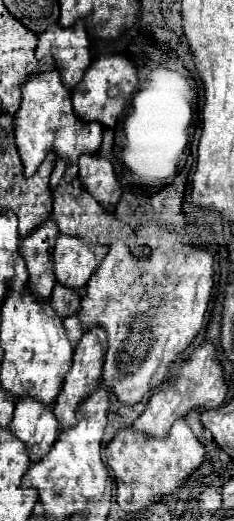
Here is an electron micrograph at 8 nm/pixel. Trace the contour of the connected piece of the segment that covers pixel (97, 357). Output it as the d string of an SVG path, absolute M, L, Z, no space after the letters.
M93 327L87 333L83 333L75 353L73 353L73 365L71 371L65 377L63 383L63 391L57 397L57 403L53 405L53 415L57 415L57 423L59 429L61 427L71 427L77 419L75 419L75 411L77 411L77 403L81 403L81 399L85 399L85 395L91 395L93 389L99 387L101 383L101 369L103 369L103 355L107 349L107 333L101 327Z

